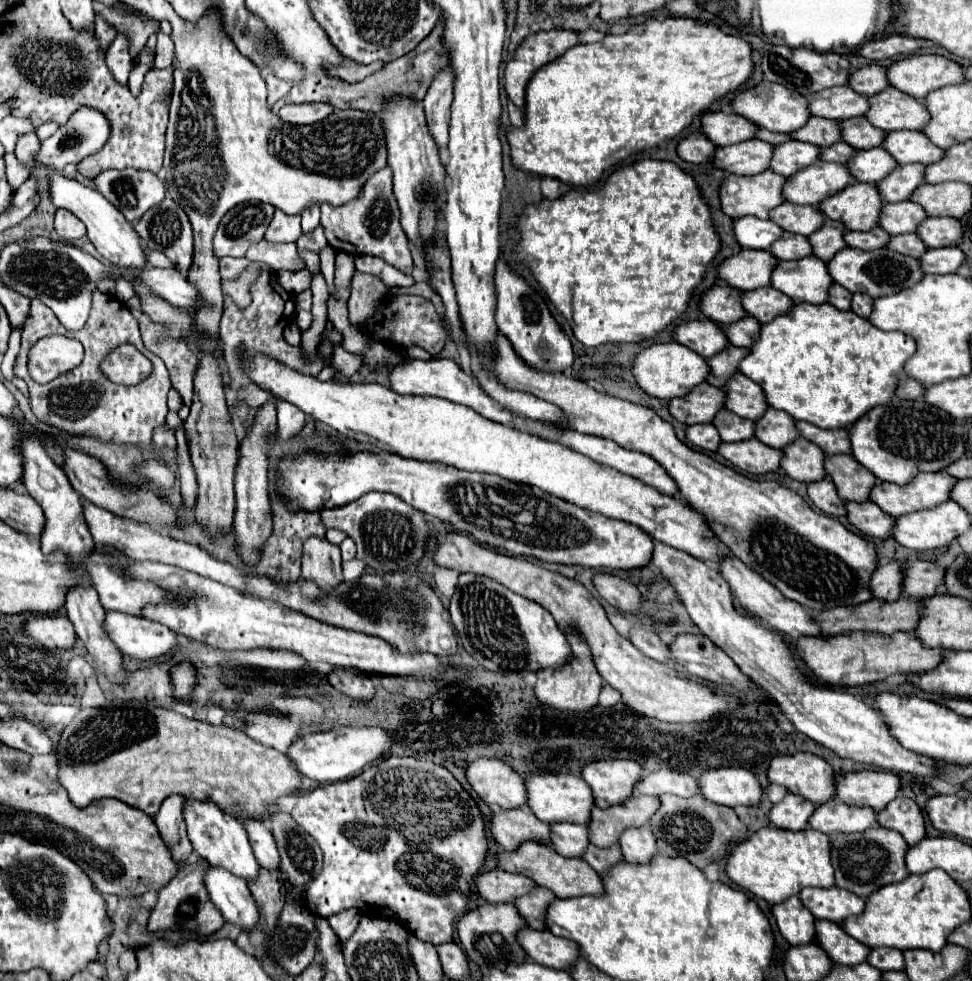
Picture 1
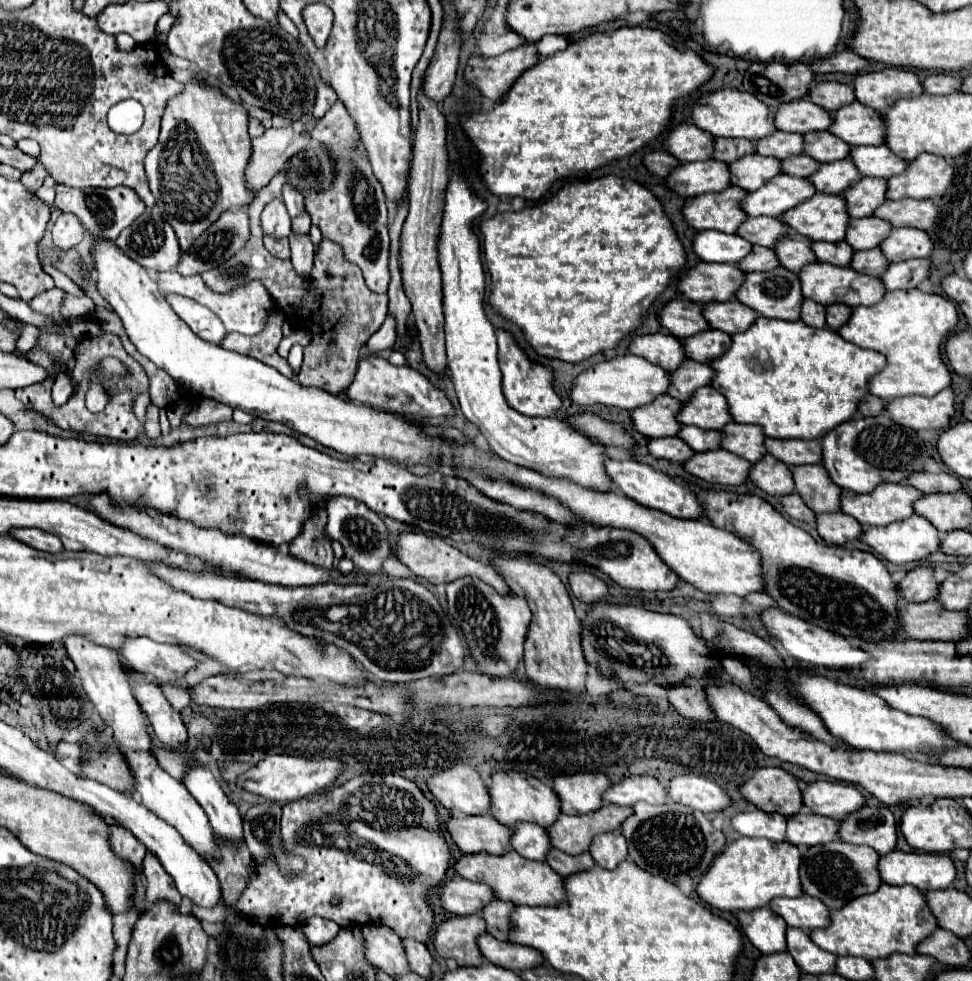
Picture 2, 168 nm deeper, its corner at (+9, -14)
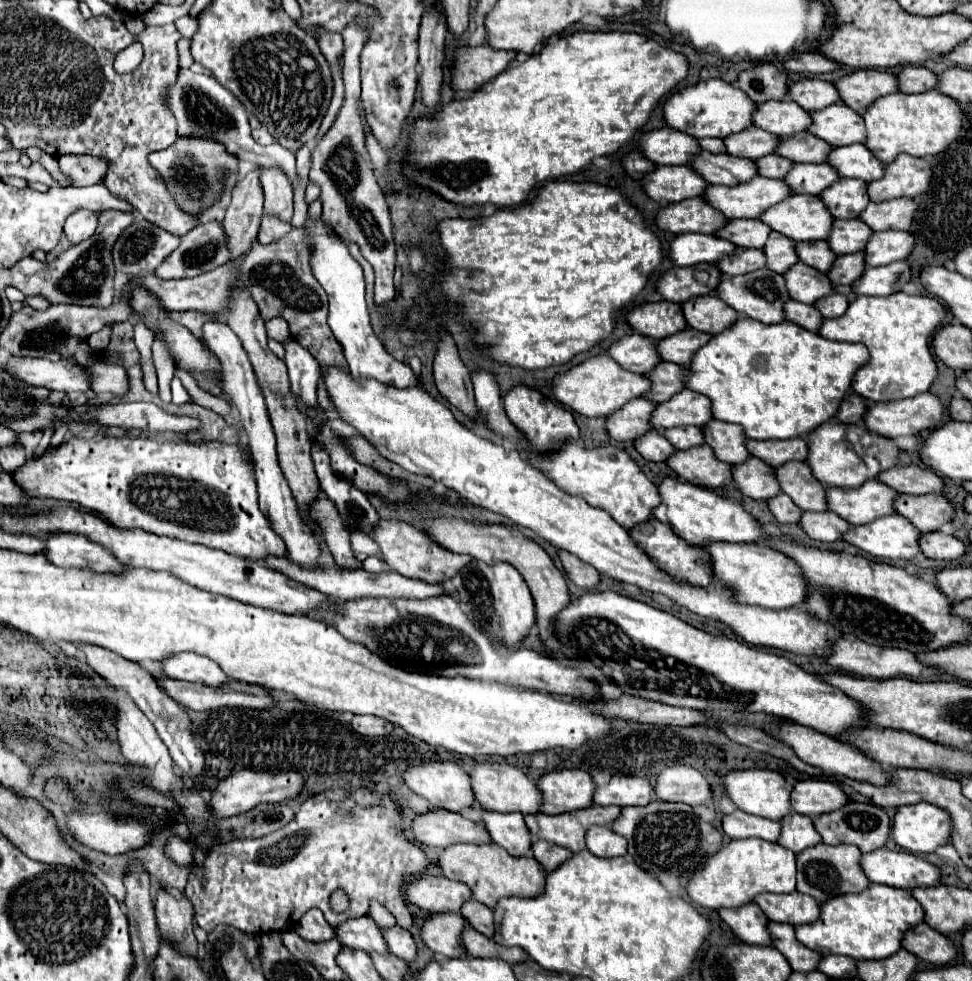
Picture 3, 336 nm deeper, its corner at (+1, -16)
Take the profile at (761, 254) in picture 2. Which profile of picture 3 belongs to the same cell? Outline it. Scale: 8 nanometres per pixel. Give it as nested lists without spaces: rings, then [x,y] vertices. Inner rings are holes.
[[[735,248],[735,252],[731,252],[729,256],[723,256],[715,266],[721,268],[723,274],[739,276],[745,272],[753,272],[755,268],[765,268],[765,254],[753,248],[747,248],[747,250]]]

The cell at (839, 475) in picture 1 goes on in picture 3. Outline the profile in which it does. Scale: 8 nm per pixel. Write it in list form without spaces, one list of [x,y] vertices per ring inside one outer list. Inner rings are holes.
[[[787,462],[775,470],[781,492],[785,492],[801,510],[827,510],[825,488],[809,472],[805,462]]]

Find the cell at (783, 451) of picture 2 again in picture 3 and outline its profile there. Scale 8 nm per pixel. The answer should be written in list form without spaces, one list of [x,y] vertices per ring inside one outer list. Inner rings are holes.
[[[803,438],[791,440],[747,440],[745,442],[751,456],[763,460],[771,468],[777,468],[789,460],[805,460],[807,456],[807,442]]]

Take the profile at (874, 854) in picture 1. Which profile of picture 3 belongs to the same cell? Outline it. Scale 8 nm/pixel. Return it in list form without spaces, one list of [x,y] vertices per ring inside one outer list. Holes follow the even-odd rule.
[[[815,844],[813,848],[805,848],[797,854],[797,892],[813,896],[817,902],[825,902],[829,898],[835,898],[839,894],[849,892],[861,892],[871,882],[865,880],[865,874],[859,866],[861,852],[849,844],[839,846],[827,846],[827,844]]]

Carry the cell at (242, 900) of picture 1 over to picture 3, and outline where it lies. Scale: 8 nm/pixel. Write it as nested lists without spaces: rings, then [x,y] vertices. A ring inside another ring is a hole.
[[[169,836],[169,844],[167,844],[167,848],[165,848],[165,854],[173,860],[173,862],[177,862],[179,866],[195,866],[195,864],[191,864],[191,848],[187,846],[187,842],[183,840],[183,838],[179,838],[179,836]]]

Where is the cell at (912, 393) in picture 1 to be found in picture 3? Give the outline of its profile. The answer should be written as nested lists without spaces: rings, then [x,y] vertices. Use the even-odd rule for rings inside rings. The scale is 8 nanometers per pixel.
[[[849,392],[849,394],[845,394],[835,418],[839,422],[843,422],[843,424],[859,424],[865,410],[867,410],[867,406],[865,406],[863,398],[857,396],[855,392]]]

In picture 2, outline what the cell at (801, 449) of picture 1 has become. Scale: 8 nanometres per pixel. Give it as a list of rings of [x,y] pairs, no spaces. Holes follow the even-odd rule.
[[[767,454],[761,462],[757,462],[751,468],[751,480],[773,496],[787,496],[795,492],[793,486],[793,472],[791,466],[785,462],[779,462],[775,456]]]

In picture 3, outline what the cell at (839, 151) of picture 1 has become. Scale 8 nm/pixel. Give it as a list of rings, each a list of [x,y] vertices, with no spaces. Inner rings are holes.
[[[769,154],[769,156],[757,158],[755,166],[757,166],[757,174],[759,176],[765,176],[765,178],[785,178],[785,172],[789,172],[793,162],[781,158],[777,154]]]

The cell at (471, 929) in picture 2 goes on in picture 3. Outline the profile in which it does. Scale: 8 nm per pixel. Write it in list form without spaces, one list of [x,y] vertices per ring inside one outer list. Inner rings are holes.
[[[453,912],[431,914],[421,926],[421,940],[435,954],[443,954],[447,958],[467,956],[459,940],[463,926],[467,924],[465,920],[461,920],[459,914]]]

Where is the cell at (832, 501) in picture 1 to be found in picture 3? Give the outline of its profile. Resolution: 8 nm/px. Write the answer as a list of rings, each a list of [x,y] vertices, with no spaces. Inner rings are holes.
[[[777,494],[769,498],[767,506],[777,522],[797,522],[801,518],[801,508],[797,508],[785,494]]]

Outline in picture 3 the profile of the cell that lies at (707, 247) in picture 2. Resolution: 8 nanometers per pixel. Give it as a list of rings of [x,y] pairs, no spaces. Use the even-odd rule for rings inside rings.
[[[679,234],[669,248],[669,258],[675,266],[693,266],[693,264],[715,264],[721,256],[733,252],[735,246],[727,240],[717,240],[715,236],[705,234]]]

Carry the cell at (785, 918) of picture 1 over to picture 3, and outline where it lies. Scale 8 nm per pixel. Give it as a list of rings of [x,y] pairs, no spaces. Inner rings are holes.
[[[751,902],[739,908],[719,908],[719,918],[733,930],[733,934],[745,944],[771,946],[769,932],[765,932],[765,914]]]

